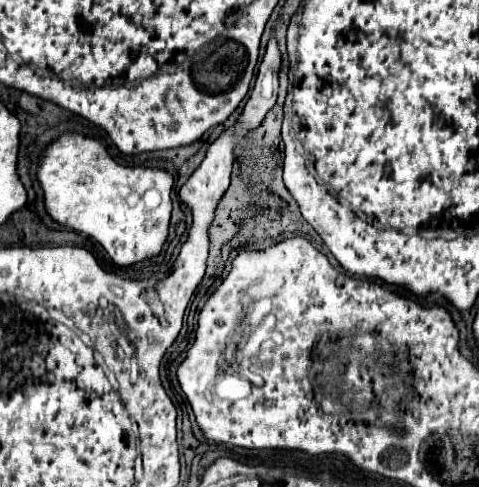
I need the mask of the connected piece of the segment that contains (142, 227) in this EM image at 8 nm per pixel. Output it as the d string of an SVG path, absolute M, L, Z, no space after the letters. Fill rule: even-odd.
M64 134L46 148L38 168L38 180L44 188L48 214L56 222L68 224L70 228L98 240L118 266L130 266L160 252L168 236L168 224L172 212L170 192L174 180L168 172L156 168L120 166L110 158L110 154L100 142L80 134Z

